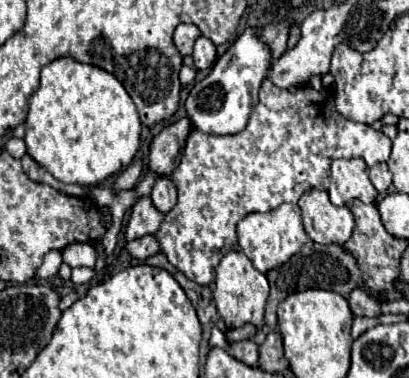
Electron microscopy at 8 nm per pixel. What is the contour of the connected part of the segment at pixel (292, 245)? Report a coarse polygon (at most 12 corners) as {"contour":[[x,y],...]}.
{"contour":[[295,203],[239,221],[255,269],[283,265],[309,241]]}

